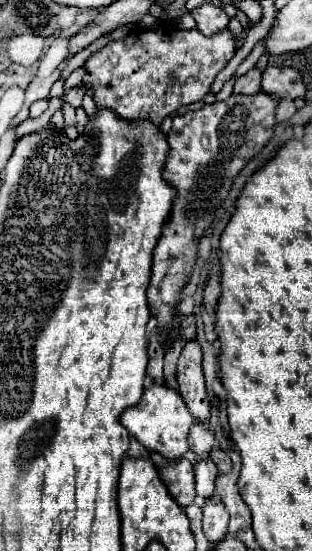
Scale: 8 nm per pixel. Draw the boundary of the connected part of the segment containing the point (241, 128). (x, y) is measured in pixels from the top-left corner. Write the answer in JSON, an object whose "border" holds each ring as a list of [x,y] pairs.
{"border":[[[232,94],[224,102],[206,104],[200,110],[174,116],[172,130],[168,134],[170,156],[166,160],[164,178],[178,190],[178,196],[174,200],[170,220],[154,248],[152,278],[146,292],[152,314],[158,318],[158,326],[162,330],[172,332],[174,306],[180,300],[180,290],[192,274],[198,252],[196,244],[210,226],[214,210],[220,208],[220,202],[226,198],[234,176],[270,140],[276,126],[276,106],[278,98],[270,98],[270,94]]]}

